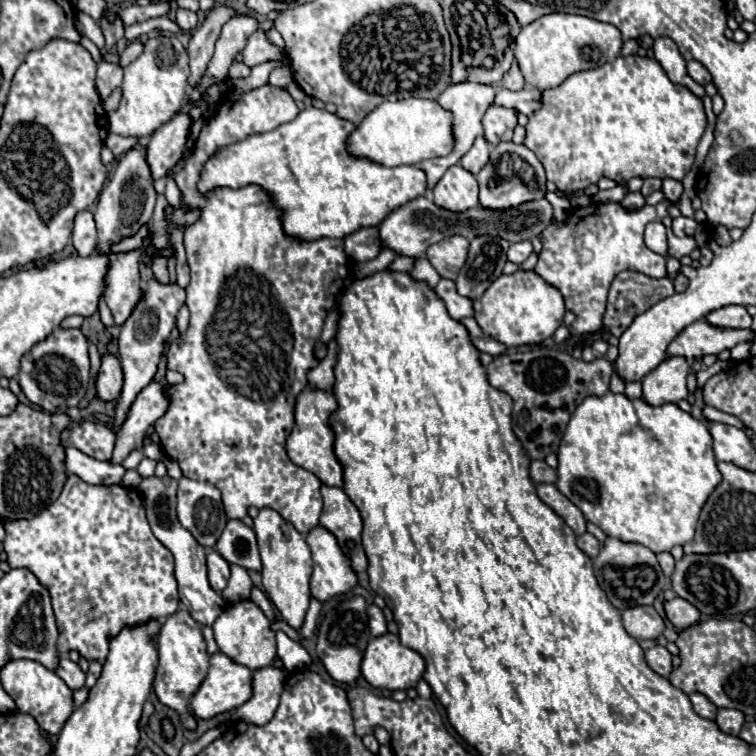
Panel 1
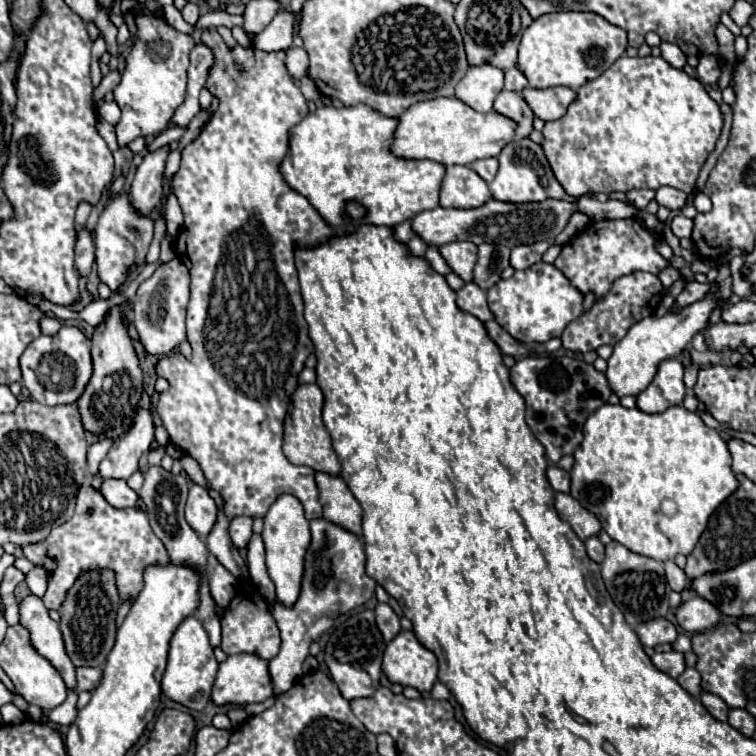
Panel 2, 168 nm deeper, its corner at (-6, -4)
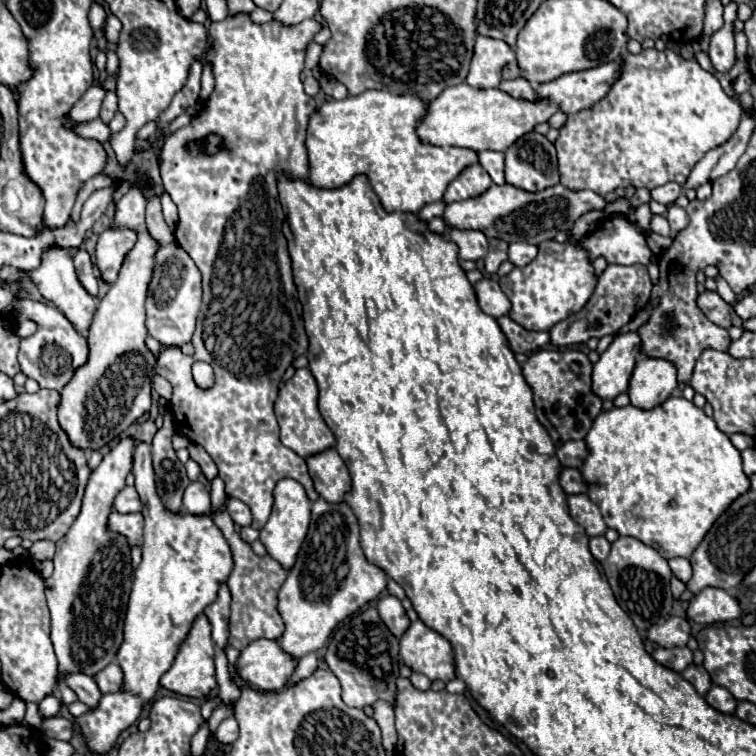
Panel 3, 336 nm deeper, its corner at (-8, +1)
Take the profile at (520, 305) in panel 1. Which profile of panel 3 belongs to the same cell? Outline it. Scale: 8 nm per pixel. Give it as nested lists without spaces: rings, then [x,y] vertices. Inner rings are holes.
[[[556,240],[542,242],[538,256],[528,266],[514,268],[508,276],[498,280],[512,304],[508,316],[526,330],[550,330],[556,322],[576,314],[592,296],[596,282],[598,278],[592,262],[588,262],[588,252],[578,242],[560,244]]]

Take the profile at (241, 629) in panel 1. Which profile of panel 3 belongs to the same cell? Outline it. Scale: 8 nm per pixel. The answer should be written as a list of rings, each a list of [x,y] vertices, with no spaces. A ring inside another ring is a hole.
[[[214,476],[212,478],[212,512],[210,514],[216,522],[216,526],[226,536],[226,540],[232,548],[232,556],[234,556],[234,570],[226,582],[230,588],[230,596],[232,596],[230,646],[234,646],[236,650],[242,650],[258,638],[278,640],[284,634],[284,622],[278,614],[278,590],[280,590],[288,570],[284,570],[280,566],[280,562],[276,562],[272,556],[256,556],[252,552],[252,548],[238,536],[236,524],[232,522],[232,518],[226,510],[226,498],[228,496],[224,490],[224,480],[220,476]]]

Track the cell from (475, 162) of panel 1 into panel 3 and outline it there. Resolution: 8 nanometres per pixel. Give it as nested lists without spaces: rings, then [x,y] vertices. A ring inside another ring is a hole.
[[[482,150],[482,152],[478,152],[478,156],[480,156],[480,164],[490,174],[490,178],[496,184],[504,184],[504,152]]]

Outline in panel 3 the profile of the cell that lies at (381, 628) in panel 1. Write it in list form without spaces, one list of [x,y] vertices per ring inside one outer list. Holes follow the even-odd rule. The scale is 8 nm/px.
[[[388,594],[388,596],[380,598],[378,600],[378,614],[396,638],[400,638],[404,634],[404,630],[410,626],[410,618],[406,616],[406,610],[396,596]]]

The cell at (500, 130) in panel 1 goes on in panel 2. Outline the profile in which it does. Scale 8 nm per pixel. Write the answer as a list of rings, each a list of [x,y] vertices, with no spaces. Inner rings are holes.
[[[502,89],[494,101],[494,111],[498,111],[500,115],[506,115],[508,119],[514,119],[516,139],[524,139],[530,135],[534,113],[518,93]]]

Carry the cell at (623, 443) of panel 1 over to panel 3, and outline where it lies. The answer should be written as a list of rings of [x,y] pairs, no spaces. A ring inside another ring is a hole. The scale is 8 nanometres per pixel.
[[[670,396],[664,404],[652,410],[640,410],[632,404],[602,412],[588,436],[588,458],[582,466],[588,496],[598,504],[608,528],[618,530],[620,536],[632,536],[652,548],[666,560],[690,558],[704,534],[712,528],[716,518],[750,488],[750,480],[742,470],[740,452],[730,438],[718,430],[714,418],[706,416],[682,396]]]

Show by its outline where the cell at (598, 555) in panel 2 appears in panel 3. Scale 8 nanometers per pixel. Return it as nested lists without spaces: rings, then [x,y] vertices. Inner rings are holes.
[[[594,536],[590,538],[590,552],[598,562],[604,562],[610,552],[610,542],[604,536]]]

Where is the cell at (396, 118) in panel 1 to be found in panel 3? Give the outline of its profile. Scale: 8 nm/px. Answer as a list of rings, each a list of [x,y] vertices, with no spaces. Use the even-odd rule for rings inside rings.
[[[462,82],[460,86],[446,88],[436,100],[428,104],[428,114],[418,126],[418,136],[422,142],[434,146],[460,146],[480,150],[504,152],[520,136],[532,132],[540,122],[548,122],[552,114],[558,112],[558,104],[546,98],[536,98],[534,102],[512,98],[498,88],[480,90]]]

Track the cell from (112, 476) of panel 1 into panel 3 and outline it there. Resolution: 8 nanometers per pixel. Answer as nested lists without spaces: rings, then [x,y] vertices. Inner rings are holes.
[[[126,486],[114,500],[114,508],[116,512],[120,514],[134,514],[134,512],[142,512],[142,506],[140,506],[140,498],[136,494],[134,488]]]

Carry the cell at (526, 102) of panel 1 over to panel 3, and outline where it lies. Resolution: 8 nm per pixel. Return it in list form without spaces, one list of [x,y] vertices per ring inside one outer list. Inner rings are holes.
[[[620,60],[606,62],[590,70],[580,70],[564,74],[552,82],[540,84],[536,88],[538,98],[550,98],[560,104],[560,110],[566,114],[576,114],[580,110],[592,108],[604,94],[608,94],[612,82],[620,78]]]

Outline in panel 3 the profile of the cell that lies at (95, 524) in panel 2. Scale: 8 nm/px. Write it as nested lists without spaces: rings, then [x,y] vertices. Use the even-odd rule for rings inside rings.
[[[110,514],[110,528],[114,532],[120,532],[128,538],[130,546],[140,546],[142,544],[142,528],[144,528],[144,518],[142,514]]]

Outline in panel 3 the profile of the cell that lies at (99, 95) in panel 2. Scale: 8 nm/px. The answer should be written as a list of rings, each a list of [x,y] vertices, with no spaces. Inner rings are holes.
[[[94,84],[90,86],[84,96],[80,98],[80,102],[76,102],[72,106],[72,110],[68,112],[68,118],[78,122],[78,124],[86,124],[86,122],[92,122],[98,118],[98,112],[100,112],[100,106],[102,106],[102,100],[104,100],[104,90]]]

